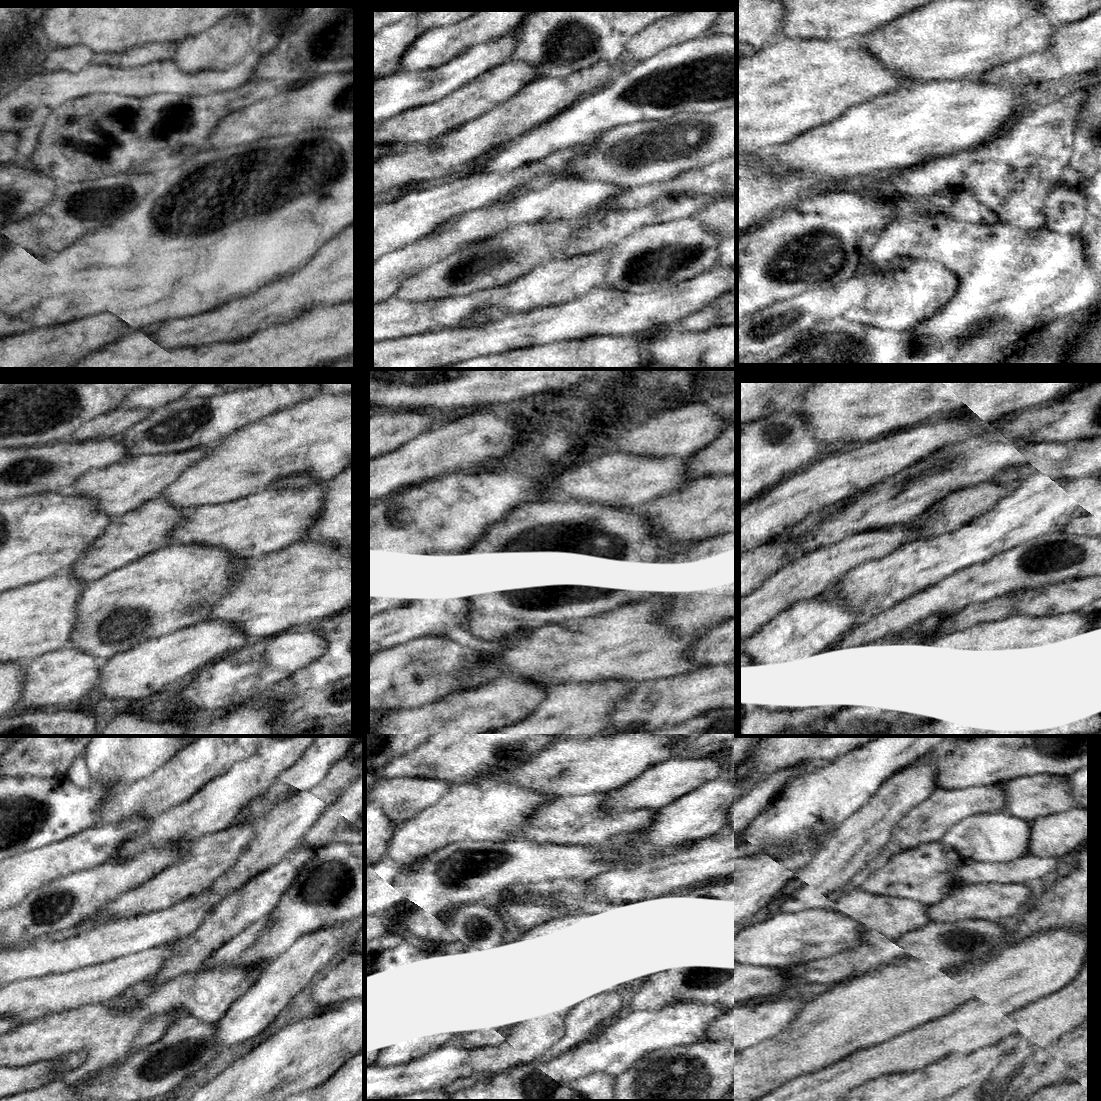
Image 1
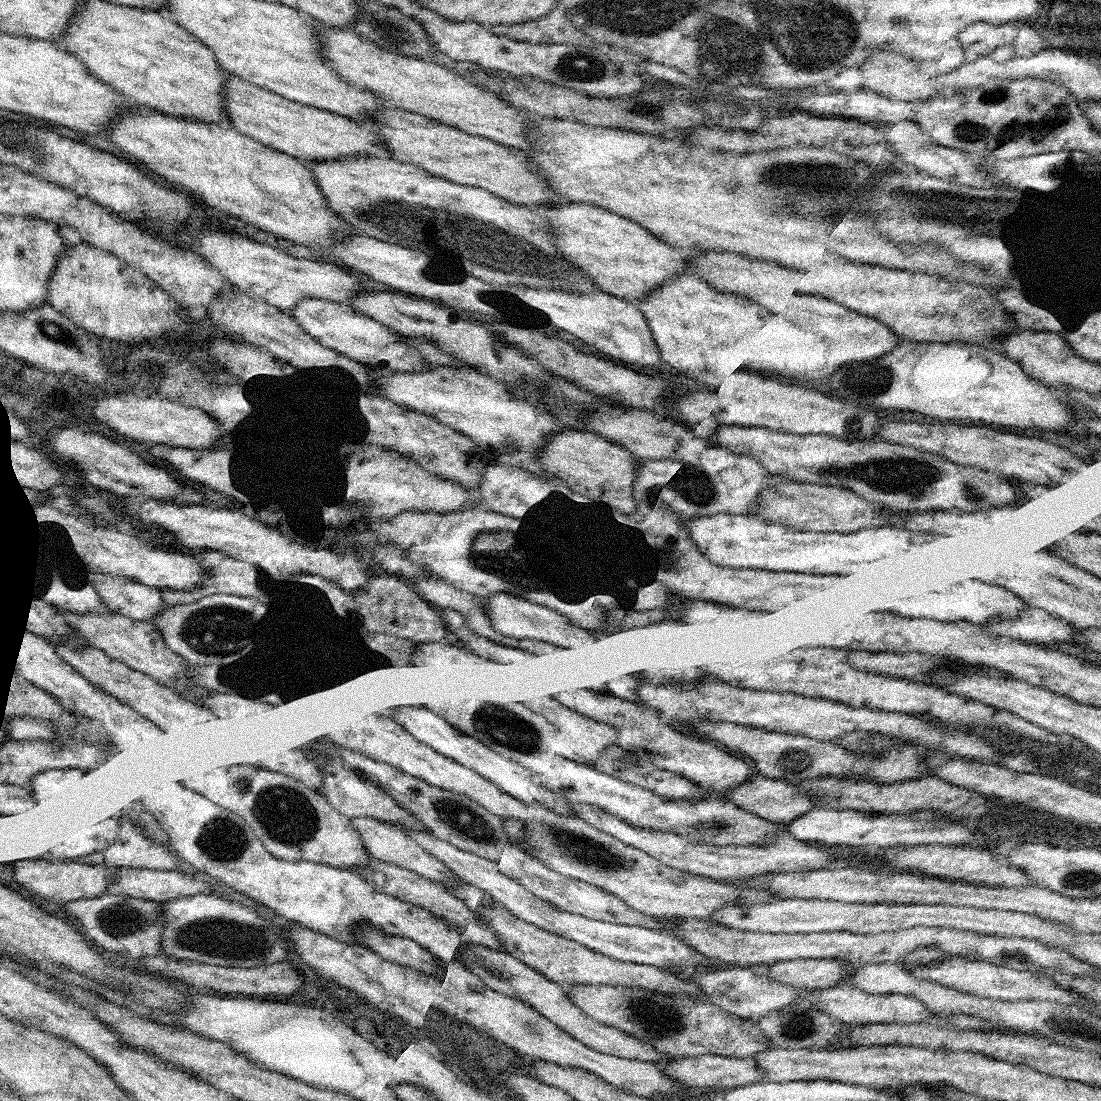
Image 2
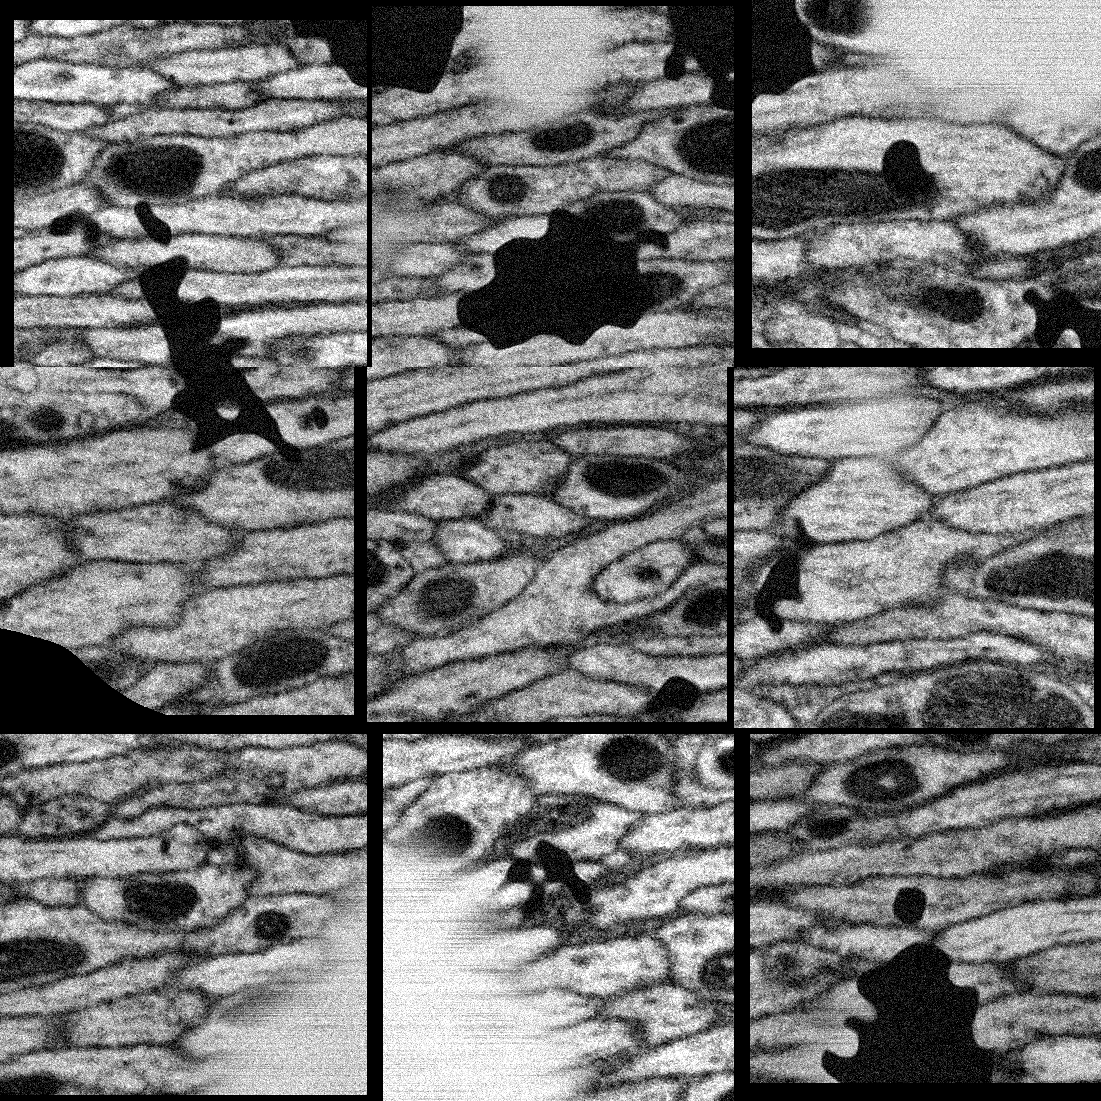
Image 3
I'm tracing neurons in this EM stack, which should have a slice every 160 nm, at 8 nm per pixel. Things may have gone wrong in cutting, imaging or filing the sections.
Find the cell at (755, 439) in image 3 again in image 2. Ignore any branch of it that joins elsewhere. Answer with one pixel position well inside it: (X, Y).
(620, 329)

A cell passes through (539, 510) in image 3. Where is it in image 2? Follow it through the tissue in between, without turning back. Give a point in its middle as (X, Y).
(167, 887)

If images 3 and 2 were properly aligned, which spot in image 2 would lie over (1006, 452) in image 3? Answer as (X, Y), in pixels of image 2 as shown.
(705, 319)

